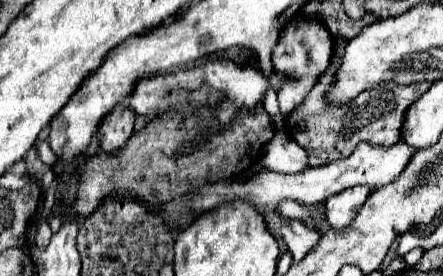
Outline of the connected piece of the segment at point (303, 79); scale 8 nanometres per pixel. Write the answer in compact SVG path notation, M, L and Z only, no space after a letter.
M298 16L290 20L288 26L284 26L276 46L272 48L274 68L278 72L288 74L288 82L284 82L284 88L280 88L278 92L282 116L288 116L288 112L292 112L292 108L296 108L300 100L304 100L304 94L308 94L308 90L312 90L312 86L318 82L318 74L322 74L324 68L328 68L328 60L332 58L332 54L334 54L332 34L320 24L320 20Z

